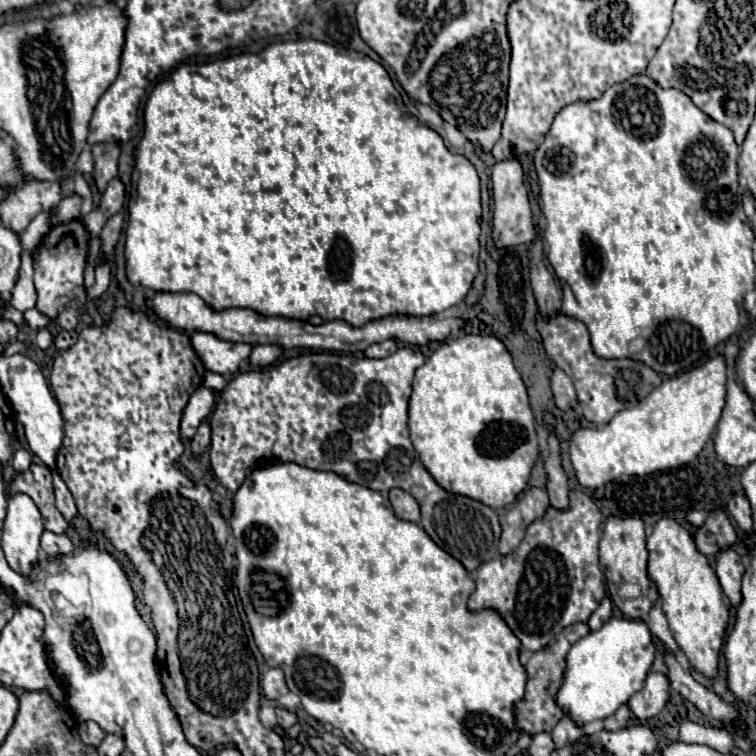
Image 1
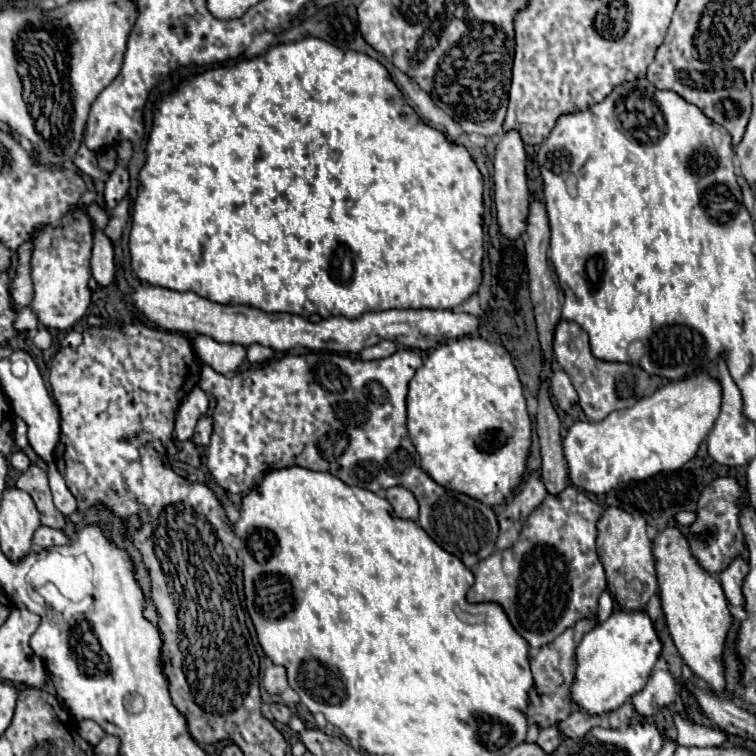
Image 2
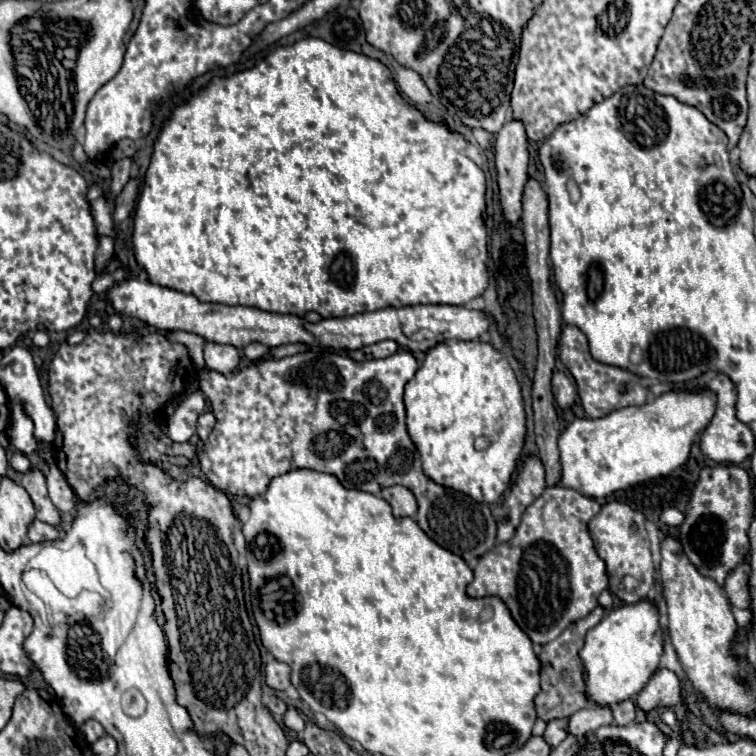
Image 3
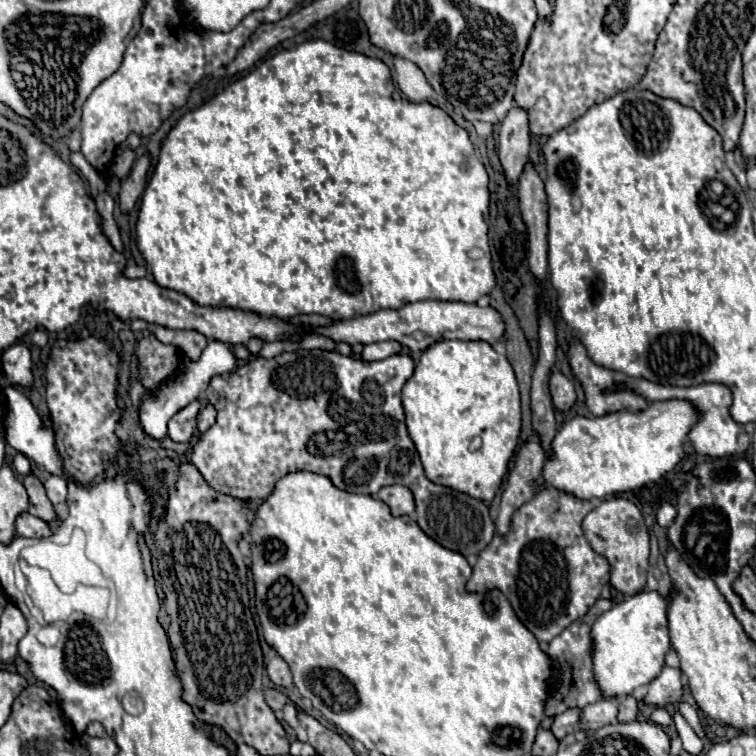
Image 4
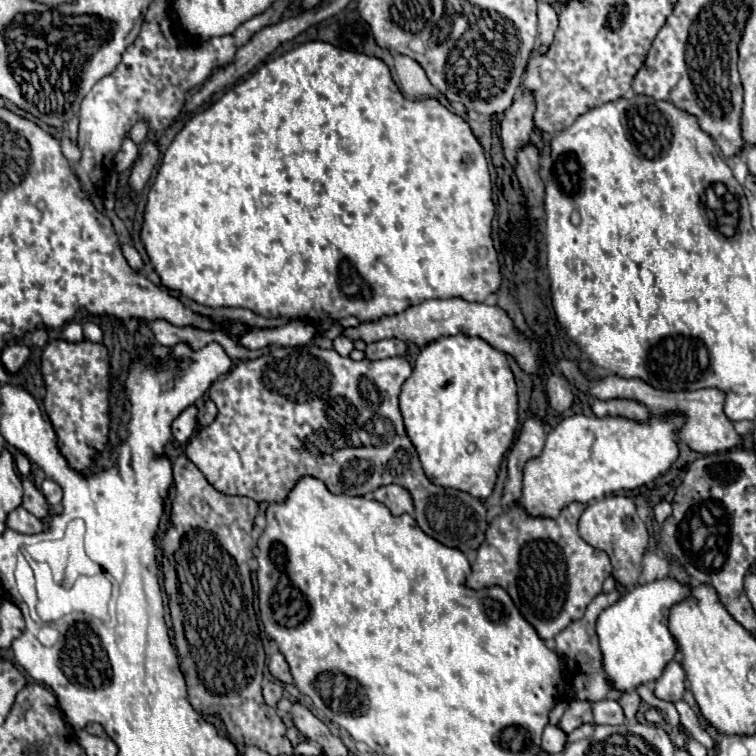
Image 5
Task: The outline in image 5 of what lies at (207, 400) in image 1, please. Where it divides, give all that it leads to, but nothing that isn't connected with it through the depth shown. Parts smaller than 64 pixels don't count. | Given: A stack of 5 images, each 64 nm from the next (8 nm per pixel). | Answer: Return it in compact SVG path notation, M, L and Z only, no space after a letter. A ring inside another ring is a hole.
M188 406L174 422L172 422L172 434L178 442L188 442L190 436L196 430L196 406Z

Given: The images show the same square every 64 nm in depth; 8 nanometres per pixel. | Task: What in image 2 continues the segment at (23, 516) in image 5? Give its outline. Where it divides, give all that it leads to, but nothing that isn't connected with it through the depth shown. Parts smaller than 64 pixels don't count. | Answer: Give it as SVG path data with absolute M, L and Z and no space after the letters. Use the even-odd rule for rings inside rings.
M40 526L34 532L32 540L34 540L36 548L50 548L54 544L68 544L68 538L64 536L62 530L54 530L54 528L48 528L48 526Z

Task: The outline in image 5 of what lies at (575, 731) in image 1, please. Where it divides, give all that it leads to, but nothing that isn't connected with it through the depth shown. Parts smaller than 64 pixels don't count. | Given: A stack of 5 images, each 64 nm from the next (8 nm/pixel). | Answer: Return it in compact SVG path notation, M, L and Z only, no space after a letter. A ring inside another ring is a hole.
M600 700L594 704L594 724L624 724L626 716L616 700Z

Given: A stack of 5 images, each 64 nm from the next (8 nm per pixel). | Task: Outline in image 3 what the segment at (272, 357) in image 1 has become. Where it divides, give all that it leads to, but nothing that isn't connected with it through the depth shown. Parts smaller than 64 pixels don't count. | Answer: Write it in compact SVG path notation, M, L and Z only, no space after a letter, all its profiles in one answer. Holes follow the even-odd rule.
M252 342L244 348L244 354L250 358L250 360L260 360L268 354L268 348L264 344L258 344L258 342Z

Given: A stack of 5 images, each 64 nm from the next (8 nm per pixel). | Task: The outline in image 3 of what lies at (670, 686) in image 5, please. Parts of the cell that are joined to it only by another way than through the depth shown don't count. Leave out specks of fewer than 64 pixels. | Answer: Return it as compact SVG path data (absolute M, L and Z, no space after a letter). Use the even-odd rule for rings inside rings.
M668 668L658 670L650 678L650 682L640 692L636 704L644 712L650 712L650 710L662 706L662 700L664 700L664 708L670 708L670 706L678 704L678 700L680 700L680 696L678 696L678 676Z

